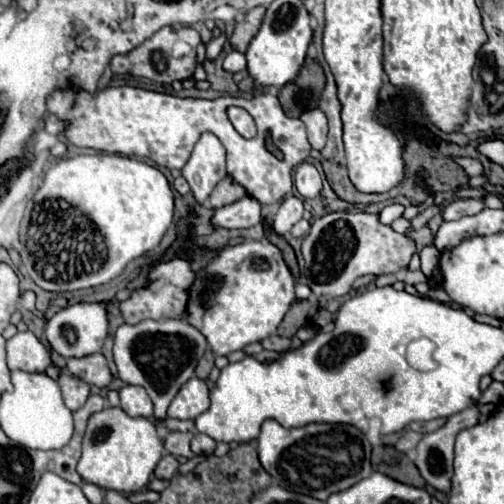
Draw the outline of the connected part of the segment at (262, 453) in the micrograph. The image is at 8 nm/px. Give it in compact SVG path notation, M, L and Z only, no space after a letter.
M268 419L264 421L258 437L258 457L278 487L320 501L326 501L328 495L336 491L356 485L372 473L370 443L364 433L352 425L338 423L310 423L298 429L286 429L278 421Z

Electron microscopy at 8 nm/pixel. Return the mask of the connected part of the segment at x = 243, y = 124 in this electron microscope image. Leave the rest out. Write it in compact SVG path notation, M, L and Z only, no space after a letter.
M230 107L228 109L228 117L232 121L232 125L236 127L236 131L244 137L244 139L252 139L256 135L256 125L254 119L250 117L248 111L240 109L240 107Z

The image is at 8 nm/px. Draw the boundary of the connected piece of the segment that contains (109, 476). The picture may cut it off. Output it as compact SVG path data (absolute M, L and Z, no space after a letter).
M106 407L102 411L94 413L88 421L86 435L82 441L82 457L76 465L76 471L80 473L80 477L84 481L94 483L100 489L114 489L118 493L136 493L148 485L148 479L150 479L156 463L160 461L162 453L164 453L164 445L162 445L158 433L156 433L156 427L150 419L130 417L120 407Z

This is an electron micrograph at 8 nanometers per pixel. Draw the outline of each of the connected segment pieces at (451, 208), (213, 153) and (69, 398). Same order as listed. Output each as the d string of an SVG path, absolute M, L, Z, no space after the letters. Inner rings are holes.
M456 199L442 209L442 219L456 221L464 215L476 215L480 213L480 209L484 209L484 203L480 199Z
M202 133L188 163L182 167L198 205L204 205L212 189L226 177L226 151L214 133Z
M68 371L60 373L58 385L60 385L60 389L62 389L64 405L66 405L70 411L80 409L80 407L86 403L88 395L90 395L90 387L88 387L84 381L80 381L80 379L76 379L74 375L70 375Z

